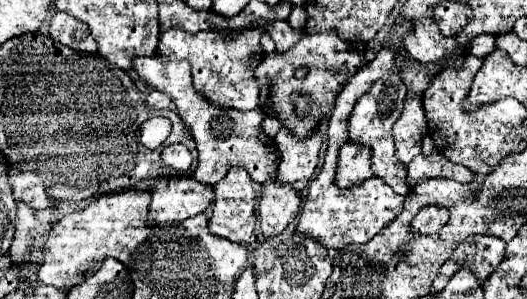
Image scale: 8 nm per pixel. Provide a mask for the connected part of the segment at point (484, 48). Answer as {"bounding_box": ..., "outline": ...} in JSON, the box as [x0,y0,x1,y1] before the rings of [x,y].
{"bounding_box":[469,35,495,57],"outline":[[[481,35],[481,37],[473,39],[469,43],[469,53],[477,55],[477,57],[487,57],[493,51],[493,41],[495,41],[493,35]]]}

